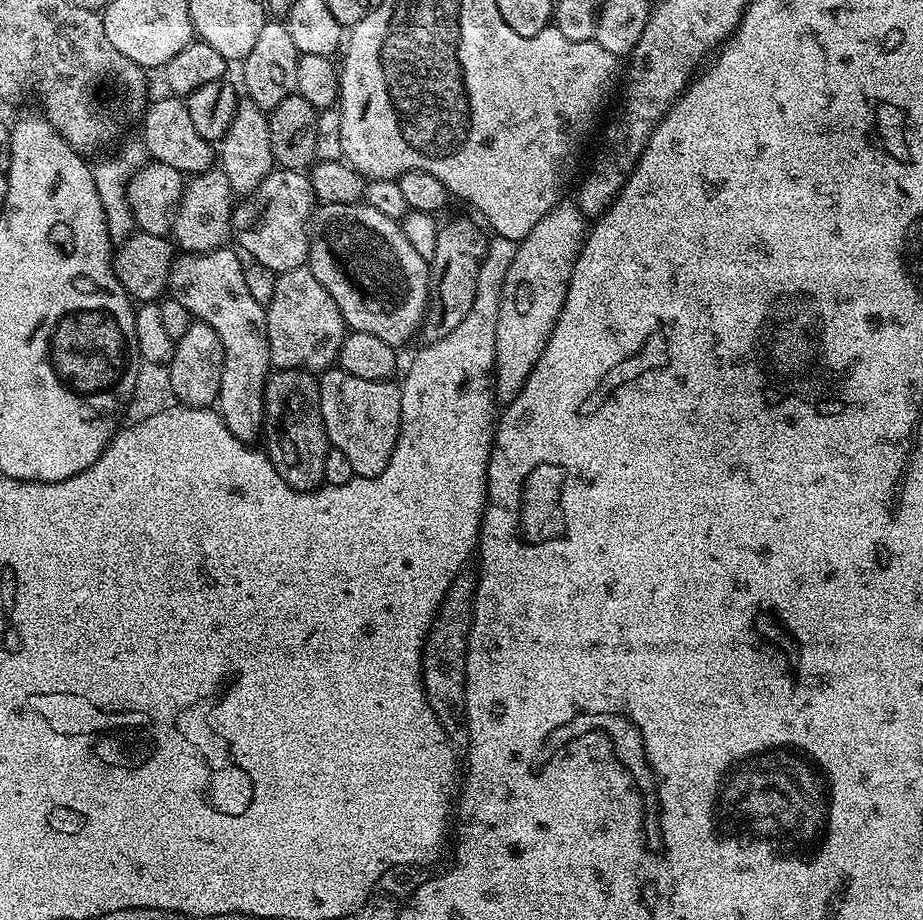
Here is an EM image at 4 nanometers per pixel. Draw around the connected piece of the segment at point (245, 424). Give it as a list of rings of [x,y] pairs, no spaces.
[[[225,246],[209,252],[186,252],[177,255],[172,261],[172,269],[168,275],[167,291],[170,293],[171,299],[182,302],[182,306],[186,306],[186,310],[190,310],[193,318],[206,322],[206,326],[210,326],[214,329],[214,334],[218,334],[224,347],[218,411],[230,432],[234,434],[234,438],[251,445],[253,442],[259,441],[262,436],[264,387],[270,375],[272,359],[266,334],[265,305],[254,302],[244,277],[245,261],[240,261],[230,249],[231,247]]]

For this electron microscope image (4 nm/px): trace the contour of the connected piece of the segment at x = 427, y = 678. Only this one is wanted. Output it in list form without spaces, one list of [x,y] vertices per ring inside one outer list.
[[[461,574],[452,581],[450,590],[438,610],[436,620],[424,640],[422,675],[424,693],[428,696],[434,714],[449,737],[456,742],[468,739],[468,725],[464,714],[465,654],[468,653],[468,631],[472,628],[472,610],[476,602],[476,576]]]

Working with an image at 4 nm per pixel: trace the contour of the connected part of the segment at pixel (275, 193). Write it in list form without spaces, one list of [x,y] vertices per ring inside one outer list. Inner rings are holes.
[[[277,167],[256,187],[251,199],[241,200],[232,209],[232,236],[252,255],[251,259],[277,274],[305,267],[308,221],[318,204],[311,179],[303,171]]]

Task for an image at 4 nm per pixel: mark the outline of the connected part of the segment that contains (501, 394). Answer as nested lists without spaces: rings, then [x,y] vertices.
[[[561,202],[552,207],[550,214],[546,214],[546,218],[542,218],[542,222],[538,222],[538,226],[534,226],[534,230],[530,230],[530,234],[526,234],[524,240],[517,243],[514,262],[510,262],[510,270],[502,286],[502,298],[498,310],[494,391],[501,405],[509,404],[522,390],[532,369],[539,364],[541,356],[544,355],[544,345],[556,331],[556,322],[560,318],[564,299],[568,296],[568,283],[585,235],[586,218],[579,207],[572,202],[569,204]]]

